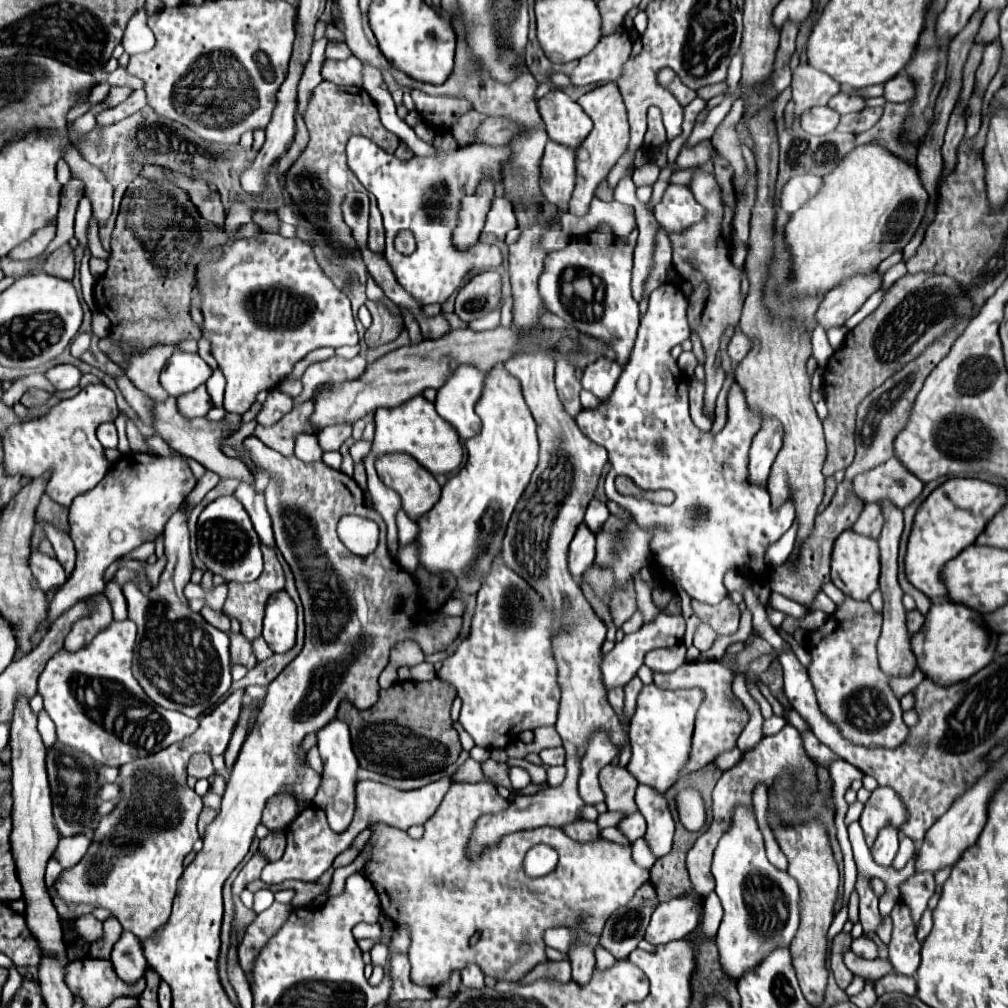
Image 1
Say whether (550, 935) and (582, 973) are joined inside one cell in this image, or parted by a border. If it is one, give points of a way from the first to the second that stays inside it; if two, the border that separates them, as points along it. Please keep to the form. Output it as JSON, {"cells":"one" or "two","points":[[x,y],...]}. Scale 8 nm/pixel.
{"cells":"two","points":[[568,953],[576,945],[578,945],[578,943],[580,943],[579,937],[571,929]]}

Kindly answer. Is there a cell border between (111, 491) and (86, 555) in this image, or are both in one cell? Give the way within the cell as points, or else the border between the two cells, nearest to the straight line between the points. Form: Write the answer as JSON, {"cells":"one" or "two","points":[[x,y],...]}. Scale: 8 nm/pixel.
{"cells":"one","points":[[112,514]]}

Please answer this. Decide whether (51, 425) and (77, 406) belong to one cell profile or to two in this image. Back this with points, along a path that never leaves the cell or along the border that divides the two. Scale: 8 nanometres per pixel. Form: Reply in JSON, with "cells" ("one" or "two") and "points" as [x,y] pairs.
{"cells":"one","points":[[65,418]]}

